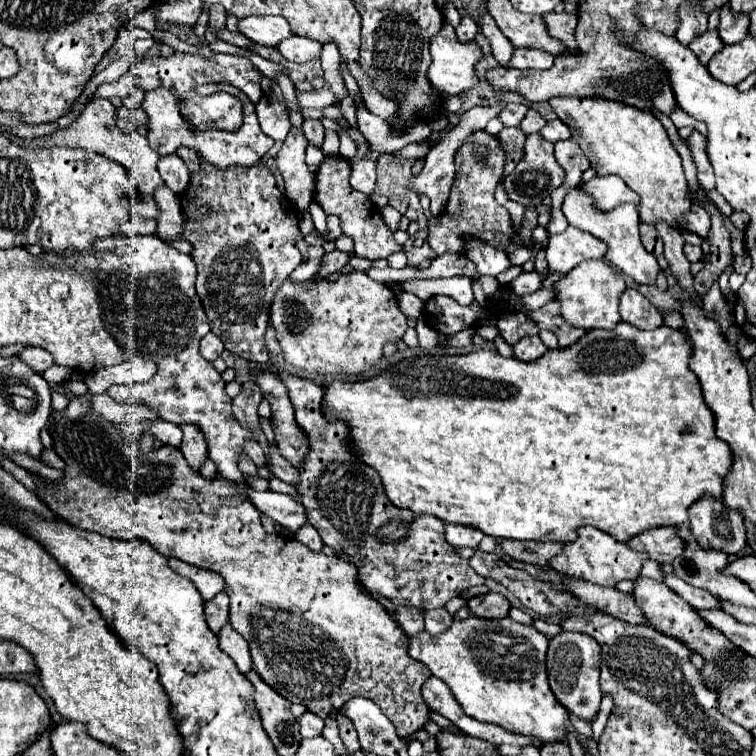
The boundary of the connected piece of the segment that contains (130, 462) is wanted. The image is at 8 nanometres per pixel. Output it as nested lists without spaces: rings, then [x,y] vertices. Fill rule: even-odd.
[[[131,357],[119,365],[107,367],[107,369],[99,369],[93,373],[87,373],[87,387],[89,391],[81,397],[73,397],[69,401],[69,405],[63,411],[51,411],[49,417],[49,433],[53,437],[53,449],[55,453],[65,461],[65,475],[59,481],[45,481],[45,479],[37,479],[37,495],[39,499],[53,511],[57,513],[57,517],[75,523],[75,527],[87,529],[87,531],[95,531],[113,539],[127,539],[127,541],[147,541],[155,551],[159,551],[165,557],[175,557],[179,561],[185,561],[189,565],[201,567],[201,569],[209,569],[219,573],[225,579],[225,593],[229,595],[231,603],[229,603],[229,623],[233,625],[233,629],[245,637],[245,641],[249,643],[249,651],[251,651],[251,659],[253,659],[253,669],[257,671],[257,675],[269,685],[273,687],[281,697],[285,697],[291,703],[301,703],[307,707],[307,711],[319,715],[321,719],[327,719],[333,711],[339,711],[343,707],[343,703],[347,703],[351,697],[367,697],[371,701],[375,701],[381,711],[391,719],[391,723],[395,725],[399,737],[411,737],[415,731],[419,731],[427,721],[429,721],[429,707],[425,705],[423,697],[421,697],[421,685],[431,677],[431,673],[427,673],[427,669],[423,669],[423,665],[419,665],[419,661],[411,661],[407,657],[407,653],[403,653],[403,629],[391,619],[391,615],[383,609],[383,605],[379,601],[375,601],[373,597],[369,597],[359,581],[357,581],[357,569],[355,565],[343,561],[341,557],[327,557],[323,553],[315,553],[309,547],[305,547],[303,543],[295,541],[295,539],[283,539],[279,535],[269,535],[265,533],[261,521],[259,521],[259,511],[255,509],[255,505],[251,503],[251,499],[241,493],[239,489],[235,489],[233,481],[227,481],[223,475],[215,475],[213,479],[203,479],[199,471],[195,471],[183,457],[179,447],[171,447],[171,445],[163,445],[157,451],[151,453],[143,453],[139,447],[131,445],[123,433],[119,431],[117,425],[113,425],[111,421],[103,419],[101,415],[97,415],[91,409],[91,397],[97,393],[105,393],[111,385],[115,383],[143,383],[147,379],[151,379],[157,371],[157,365],[149,359],[143,357]]]

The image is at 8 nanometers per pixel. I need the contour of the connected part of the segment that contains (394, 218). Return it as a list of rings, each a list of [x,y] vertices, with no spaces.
[[[383,207],[381,209],[381,215],[383,215],[383,221],[389,225],[389,229],[395,233],[397,229],[399,229],[399,221],[401,221],[401,213],[397,211],[397,209],[393,209],[393,207]]]

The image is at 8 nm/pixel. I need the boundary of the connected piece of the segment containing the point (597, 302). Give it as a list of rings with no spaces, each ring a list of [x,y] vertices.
[[[585,261],[577,265],[573,271],[569,271],[563,279],[555,283],[557,287],[557,301],[561,303],[563,309],[563,319],[571,321],[575,327],[585,327],[585,329],[611,329],[615,327],[621,317],[619,317],[619,297],[627,289],[625,279],[619,271],[615,271],[607,261]]]

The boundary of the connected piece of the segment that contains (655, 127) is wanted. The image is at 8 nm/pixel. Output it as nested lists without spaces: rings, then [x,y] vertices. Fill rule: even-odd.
[[[553,97],[549,105],[557,117],[569,125],[573,141],[579,143],[589,157],[597,175],[617,175],[625,185],[641,197],[639,217],[643,223],[655,223],[659,219],[677,225],[679,219],[691,207],[687,197],[687,179],[683,175],[681,157],[667,137],[665,127],[651,117],[651,113],[623,105],[619,101],[599,97]]]

